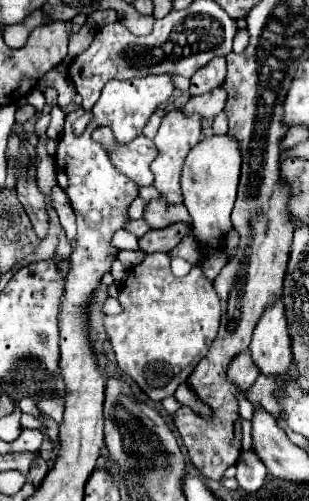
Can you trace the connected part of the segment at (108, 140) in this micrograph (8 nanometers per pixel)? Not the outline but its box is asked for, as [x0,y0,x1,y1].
[93,127,157,185]

